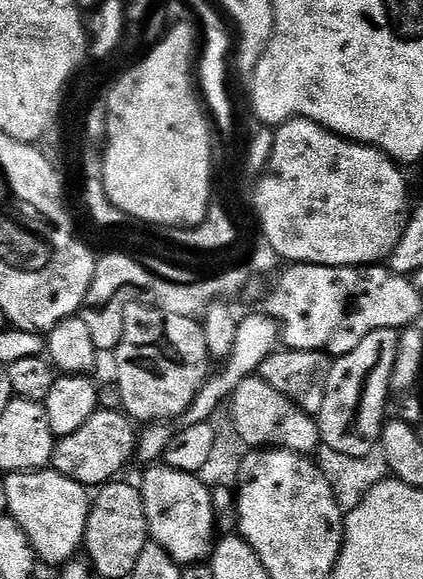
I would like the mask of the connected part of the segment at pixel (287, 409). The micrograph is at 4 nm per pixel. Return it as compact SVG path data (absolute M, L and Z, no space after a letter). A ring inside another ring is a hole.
M258 375L248 376L241 382L241 386L237 386L237 390L229 397L230 404L231 424L236 434L248 444L248 449L284 448L302 456L311 456L321 448L316 417L301 411L283 394L277 394L277 390L259 379Z

